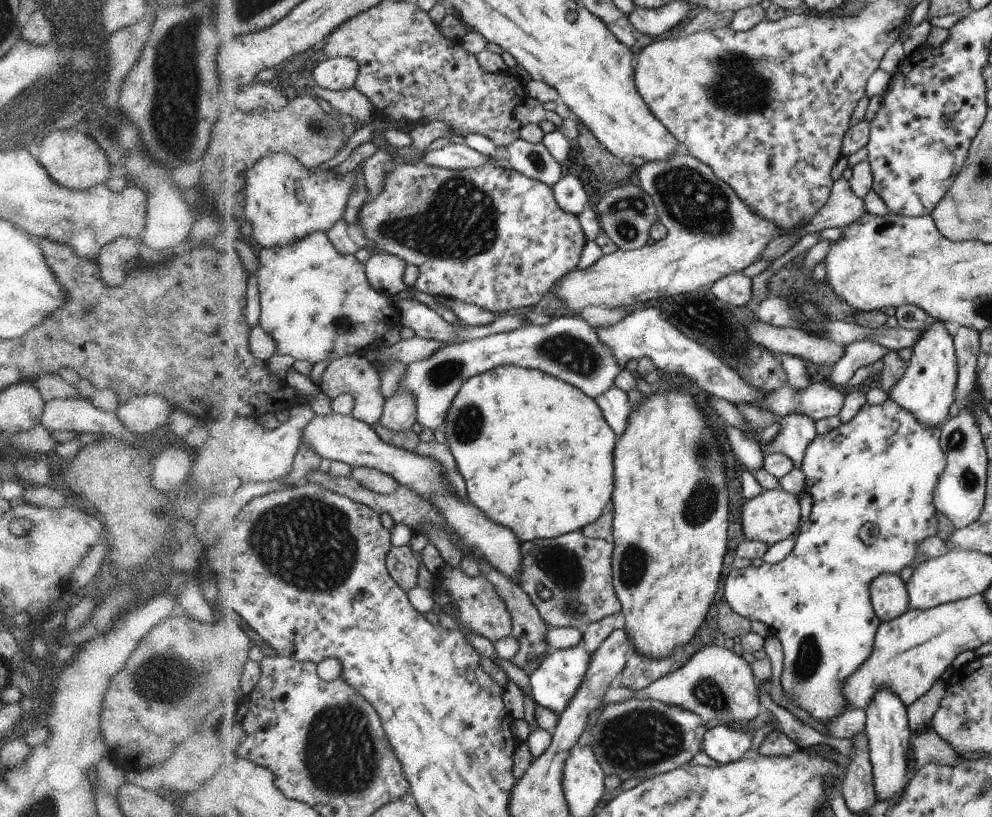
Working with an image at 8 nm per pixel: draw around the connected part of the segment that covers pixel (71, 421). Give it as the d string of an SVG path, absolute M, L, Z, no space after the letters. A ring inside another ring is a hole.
M54 398L45 402L41 425L48 432L102 432L121 439L129 447L140 445L141 436L136 437L130 428L126 428L116 416L116 411L107 412L95 408L88 399Z

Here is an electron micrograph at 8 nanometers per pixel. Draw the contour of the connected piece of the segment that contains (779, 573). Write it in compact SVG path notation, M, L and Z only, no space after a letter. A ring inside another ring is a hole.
M888 398L877 405L870 405L867 402L860 408L860 412L846 424L831 431L816 435L816 438L810 442L800 470L805 476L804 491L808 492L812 498L812 509L809 520L802 524L799 531L796 532L795 546L779 564L771 565L764 563L762 566L750 565L744 568L732 568L724 582L724 600L730 608L738 616L749 618L751 621L764 621L769 625L771 633L775 633L782 644L782 674L780 674L780 686L784 690L785 699L794 704L796 708L804 710L814 722L826 726L830 724L834 718L842 716L846 712L846 696L844 696L844 684L846 680L862 666L862 664L871 656L871 652L875 648L875 635L878 634L879 617L876 616L874 606L871 604L871 584L875 582L880 574L895 574L900 576L901 571L906 567L913 568L916 560L918 545L926 538L936 536L939 531L938 510L936 510L935 494L936 484L940 482L940 474L946 468L947 457L944 456L943 446L940 445L940 437L942 436L942 427L928 428L922 426L916 416L912 416L912 412L908 412L906 408L902 408L900 404L896 404L894 400Z

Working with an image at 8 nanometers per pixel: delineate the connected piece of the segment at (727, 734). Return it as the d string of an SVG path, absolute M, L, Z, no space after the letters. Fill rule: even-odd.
M724 725L709 728L704 734L702 751L718 764L728 764L752 754L752 732L743 732Z

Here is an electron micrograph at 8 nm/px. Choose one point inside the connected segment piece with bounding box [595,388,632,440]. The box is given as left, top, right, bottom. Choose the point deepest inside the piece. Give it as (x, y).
(615, 405)

